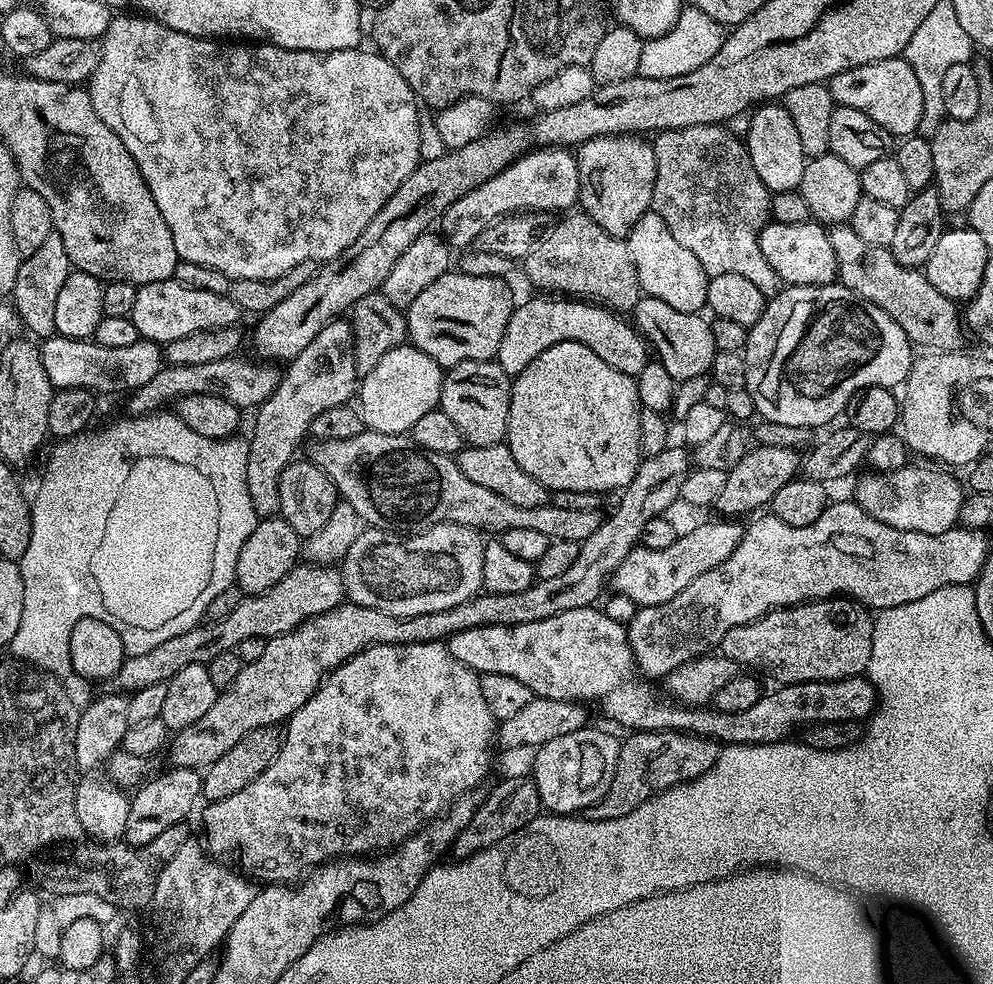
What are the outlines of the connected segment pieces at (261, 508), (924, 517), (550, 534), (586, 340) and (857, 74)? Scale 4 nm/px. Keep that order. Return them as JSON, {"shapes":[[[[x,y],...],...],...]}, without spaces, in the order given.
{"shapes":[[[[337,318],[327,324],[283,369],[278,386],[266,402],[255,409],[256,425],[248,440],[246,458],[246,490],[250,490],[250,502],[254,502],[257,517],[276,518],[280,514],[278,484],[282,472],[291,464],[296,452],[309,435],[314,418],[324,410],[348,404],[357,395],[358,377],[356,374],[356,339],[351,323]]],[[[909,464],[892,471],[892,520],[884,521],[895,529],[914,530],[915,533],[942,534],[959,523],[965,489],[945,469],[925,464]]],[[[365,430],[354,438],[322,440],[311,446],[312,463],[328,475],[330,482],[334,482],[339,499],[350,502],[350,506],[358,510],[361,521],[370,528],[381,528],[397,534],[415,534],[439,524],[465,524],[467,528],[477,529],[484,534],[499,534],[518,526],[538,530],[541,534],[546,534],[550,542],[561,540],[583,544],[586,538],[590,538],[590,534],[594,534],[594,530],[598,530],[602,519],[597,510],[561,510],[550,502],[533,508],[514,506],[514,502],[502,498],[502,494],[494,494],[494,490],[486,490],[486,486],[478,486],[478,482],[472,482],[453,457],[434,454],[434,450],[422,450],[422,446],[413,442],[408,434],[395,436]]],[[[540,298],[544,300],[528,300],[525,304],[517,303],[513,307],[512,313],[510,314],[510,322],[506,322],[506,334],[502,334],[502,342],[498,346],[496,355],[494,357],[496,363],[502,366],[502,370],[510,378],[515,378],[522,374],[522,370],[526,370],[526,366],[530,366],[530,362],[534,362],[534,358],[538,358],[538,354],[542,354],[542,350],[550,350],[550,346],[558,346],[558,342],[582,342],[582,346],[590,346],[590,350],[594,350],[594,354],[598,354],[598,358],[602,358],[602,362],[610,362],[610,366],[614,366],[614,370],[622,370],[622,374],[635,378],[644,367],[648,364],[650,359],[650,348],[646,343],[643,335],[631,323],[628,324],[627,319],[621,318],[617,313],[610,312],[606,308],[600,307],[599,304],[590,304],[587,302],[581,302],[575,298]]],[[[900,56],[842,70],[834,74],[827,85],[837,105],[862,110],[862,114],[874,118],[874,122],[878,122],[878,126],[893,138],[911,136],[919,129],[924,113],[922,86],[918,82],[918,74],[914,74],[907,60]]]]}

